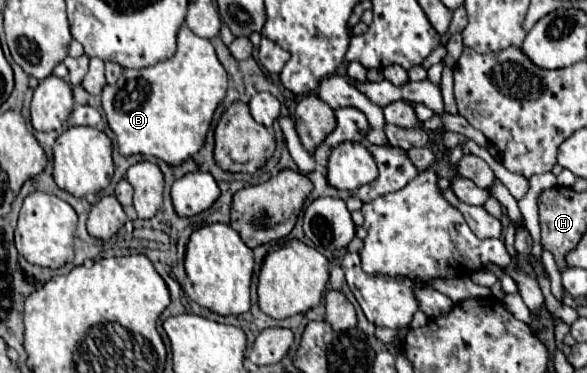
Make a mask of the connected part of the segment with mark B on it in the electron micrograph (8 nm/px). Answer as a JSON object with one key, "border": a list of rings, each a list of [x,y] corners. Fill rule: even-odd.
{"border":[[[186,25],[178,31],[178,51],[172,59],[156,63],[144,69],[124,69],[116,85],[106,85],[102,91],[102,107],[106,111],[106,119],[110,129],[118,137],[118,147],[122,155],[152,155],[170,167],[178,167],[188,161],[194,153],[204,147],[206,133],[212,123],[212,115],[216,107],[224,101],[228,87],[228,75],[220,61],[216,59],[214,47],[208,39],[194,35]]]}

